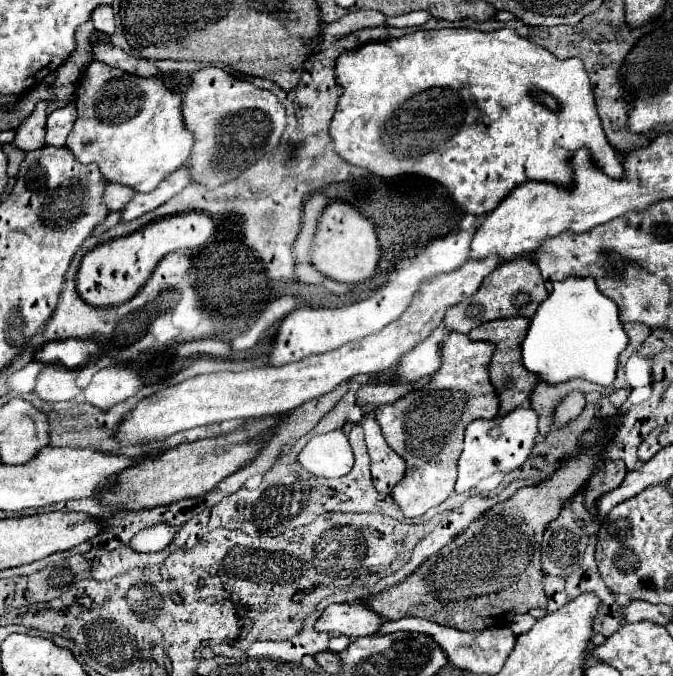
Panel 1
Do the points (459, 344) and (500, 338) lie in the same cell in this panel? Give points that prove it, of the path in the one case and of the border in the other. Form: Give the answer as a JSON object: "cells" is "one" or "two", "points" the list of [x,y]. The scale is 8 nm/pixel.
{"cells":"two","points":[[467,335],[469,340],[490,342],[495,347],[493,357],[488,365],[488,375],[498,398],[498,414],[496,416]]}

